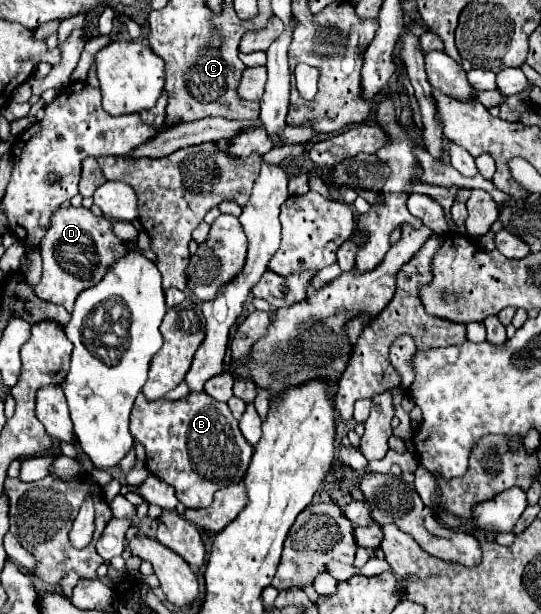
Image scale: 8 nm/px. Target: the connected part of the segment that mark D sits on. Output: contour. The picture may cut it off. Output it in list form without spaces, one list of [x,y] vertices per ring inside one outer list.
[[[82,206],[58,208],[50,218],[50,228],[46,230],[46,236],[40,242],[44,272],[34,292],[40,300],[64,306],[68,312],[72,312],[76,296],[84,288],[98,284],[106,268],[118,256],[122,256],[124,250],[126,244],[112,234],[112,224],[104,216],[92,216],[92,212]]]

